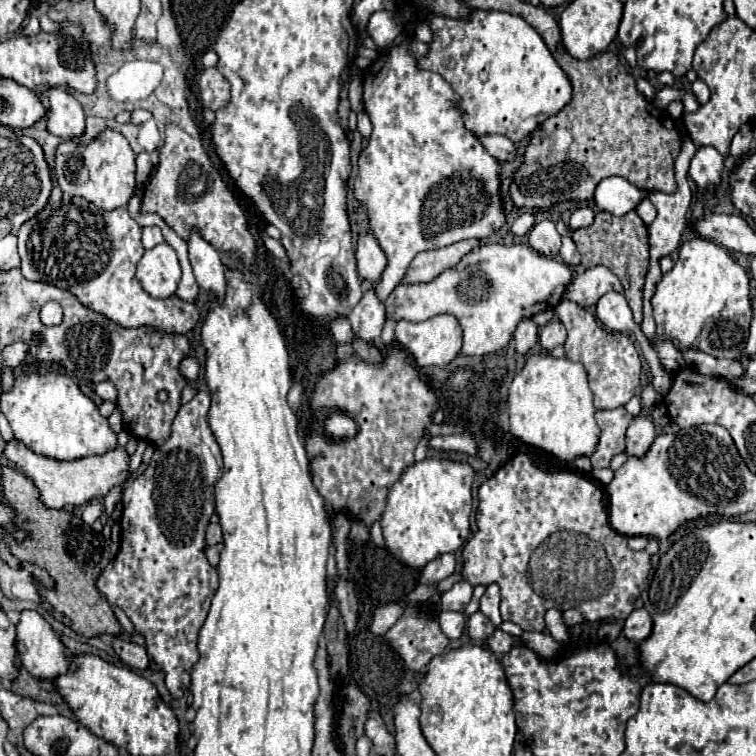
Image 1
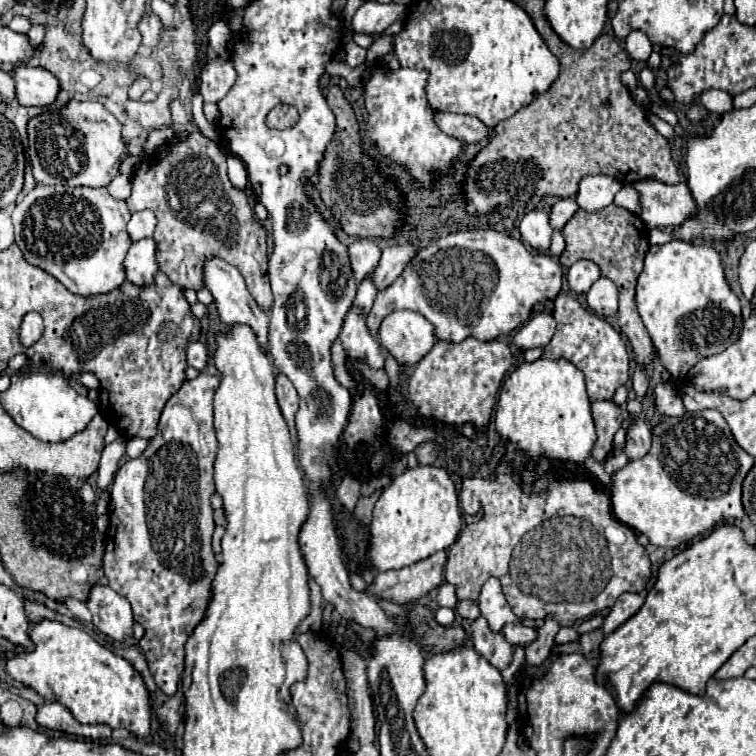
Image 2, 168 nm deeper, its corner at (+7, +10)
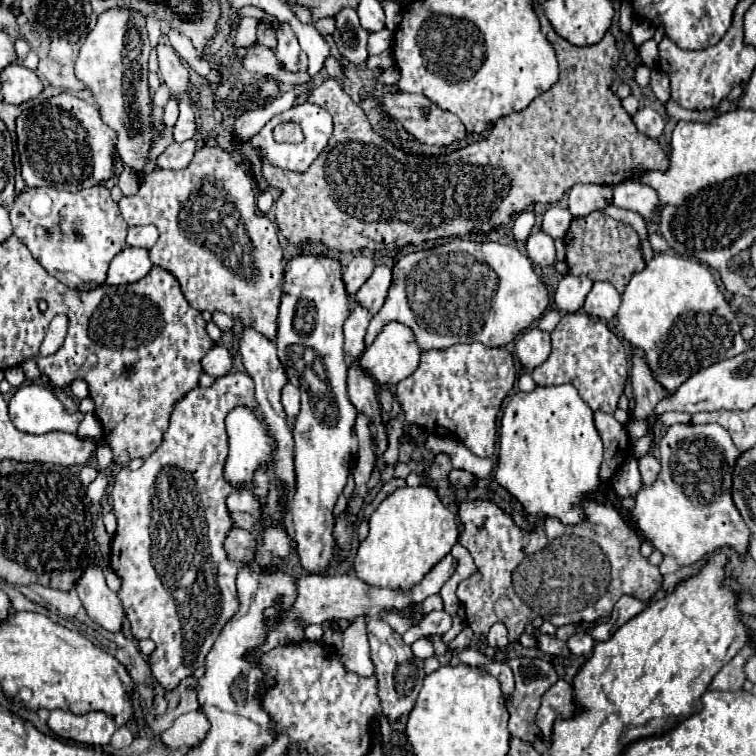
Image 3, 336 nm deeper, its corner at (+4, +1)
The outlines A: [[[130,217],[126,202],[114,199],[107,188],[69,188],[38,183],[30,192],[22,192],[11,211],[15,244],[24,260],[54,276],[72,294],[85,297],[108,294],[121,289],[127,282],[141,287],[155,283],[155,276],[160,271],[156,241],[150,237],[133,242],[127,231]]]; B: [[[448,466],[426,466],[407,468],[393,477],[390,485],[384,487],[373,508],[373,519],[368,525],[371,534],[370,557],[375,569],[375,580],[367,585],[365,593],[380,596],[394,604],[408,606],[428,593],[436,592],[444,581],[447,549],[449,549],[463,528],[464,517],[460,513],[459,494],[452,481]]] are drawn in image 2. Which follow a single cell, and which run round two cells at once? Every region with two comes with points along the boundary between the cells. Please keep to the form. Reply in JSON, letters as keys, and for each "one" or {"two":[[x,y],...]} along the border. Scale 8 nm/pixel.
{"A":{"two":[[132,241],[123,259],[123,266],[128,281]]},"B":{"two":[[446,551],[441,549],[410,565],[376,573]]}}

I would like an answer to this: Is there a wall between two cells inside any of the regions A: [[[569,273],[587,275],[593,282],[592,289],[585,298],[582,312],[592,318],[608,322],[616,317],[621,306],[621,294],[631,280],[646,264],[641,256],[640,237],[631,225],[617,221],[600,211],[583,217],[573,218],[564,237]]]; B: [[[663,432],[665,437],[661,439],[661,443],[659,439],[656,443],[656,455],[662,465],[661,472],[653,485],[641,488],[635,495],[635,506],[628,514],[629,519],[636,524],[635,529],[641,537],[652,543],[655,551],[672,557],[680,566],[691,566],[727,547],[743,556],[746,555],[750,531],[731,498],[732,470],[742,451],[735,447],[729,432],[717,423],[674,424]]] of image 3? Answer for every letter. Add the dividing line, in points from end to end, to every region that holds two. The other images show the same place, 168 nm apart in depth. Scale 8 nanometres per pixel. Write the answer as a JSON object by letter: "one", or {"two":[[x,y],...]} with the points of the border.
{"A":{"two":[[594,282],[596,280],[608,280],[620,294]]},"B":"one"}

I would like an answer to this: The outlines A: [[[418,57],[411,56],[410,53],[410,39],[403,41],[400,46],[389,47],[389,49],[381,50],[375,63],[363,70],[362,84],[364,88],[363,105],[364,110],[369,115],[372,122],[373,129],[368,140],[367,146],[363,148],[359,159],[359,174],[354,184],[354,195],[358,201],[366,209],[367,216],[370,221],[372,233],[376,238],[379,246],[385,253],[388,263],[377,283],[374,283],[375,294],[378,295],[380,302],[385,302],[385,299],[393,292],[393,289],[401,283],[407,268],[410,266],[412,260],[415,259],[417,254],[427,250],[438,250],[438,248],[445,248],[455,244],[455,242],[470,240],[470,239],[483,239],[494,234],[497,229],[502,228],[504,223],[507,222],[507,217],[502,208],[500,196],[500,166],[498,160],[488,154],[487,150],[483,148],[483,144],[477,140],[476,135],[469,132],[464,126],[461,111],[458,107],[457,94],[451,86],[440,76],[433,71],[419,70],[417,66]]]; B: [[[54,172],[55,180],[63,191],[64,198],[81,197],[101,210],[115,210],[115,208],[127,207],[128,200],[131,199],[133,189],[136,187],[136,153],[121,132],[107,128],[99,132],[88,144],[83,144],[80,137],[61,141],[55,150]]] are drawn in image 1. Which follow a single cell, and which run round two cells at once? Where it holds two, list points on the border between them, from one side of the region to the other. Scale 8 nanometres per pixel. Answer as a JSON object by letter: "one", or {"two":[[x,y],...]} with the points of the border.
{"A":"one","B":"one"}

